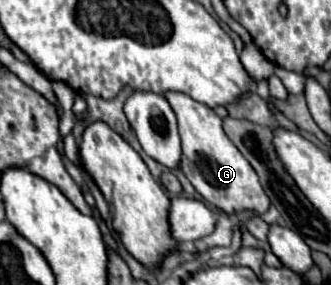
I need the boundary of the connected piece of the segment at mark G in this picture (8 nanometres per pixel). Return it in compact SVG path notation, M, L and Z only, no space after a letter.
M170 92L164 94L170 102L176 118L182 140L182 172L192 182L196 192L214 208L232 216L236 212L252 212L264 214L270 208L270 198L260 186L258 174L250 166L250 162L240 154L240 150L226 138L222 130L222 118L216 116L212 108L206 104L194 102L186 94Z

